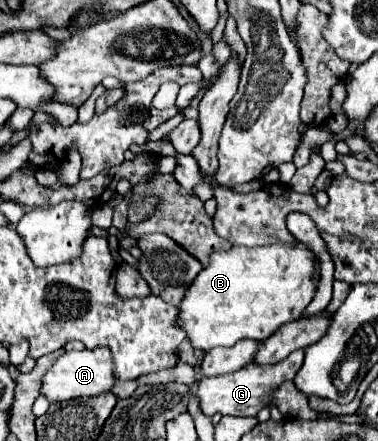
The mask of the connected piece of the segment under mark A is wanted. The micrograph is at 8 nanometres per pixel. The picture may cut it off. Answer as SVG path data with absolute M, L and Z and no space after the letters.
M109 348L81 350L81 352L65 352L57 362L41 378L41 394L49 402L63 402L81 396L97 396L101 392L109 392L113 386L113 360L109 356Z

